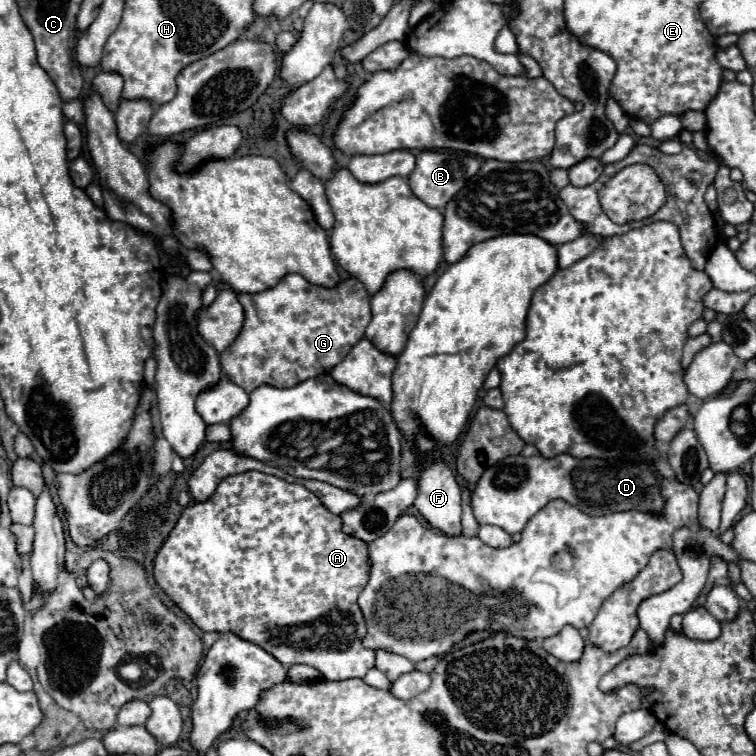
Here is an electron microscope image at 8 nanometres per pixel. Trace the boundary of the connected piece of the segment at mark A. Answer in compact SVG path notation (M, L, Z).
M248 471L248 473L226 477L216 487L214 495L208 501L194 503L194 505L186 507L184 513L180 515L176 527L172 529L172 533L168 535L168 539L164 541L164 545L160 547L160 551L158 551L156 559L154 559L154 579L156 579L156 583L168 593L168 597L202 631L218 631L218 633L232 631L238 637L242 637L246 641L252 641L252 643L260 645L262 649L266 649L282 665L286 665L286 667L292 667L296 663L310 665L310 667L318 669L324 675L324 679L328 679L328 681L364 677L368 673L368 667L370 667L366 657L374 657L374 651L362 647L362 637L366 635L366 625L364 625L362 611L360 611L360 607L356 603L360 591L368 583L368 571L370 571L370 559L368 559L368 547L366 547L366 543L360 541L360 539L354 539L354 537L350 537L346 533L342 533L342 521L340 521L340 517L334 515L334 513L330 513L320 503L320 499L314 493L310 493L302 485L294 485L294 483L288 483L288 481L280 479L280 477L264 475L264 473L258 473L258 471Z

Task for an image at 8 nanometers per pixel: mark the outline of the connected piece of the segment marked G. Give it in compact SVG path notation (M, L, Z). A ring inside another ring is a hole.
M290 273L276 287L254 295L238 295L238 301L244 307L246 321L236 341L220 355L220 365L230 381L240 385L246 393L252 393L260 385L292 387L306 379L330 373L332 367L348 355L352 345L364 337L370 323L370 295L354 277L338 283L334 289L326 289L308 283L302 275Z

